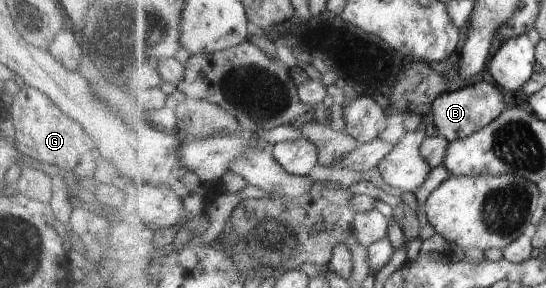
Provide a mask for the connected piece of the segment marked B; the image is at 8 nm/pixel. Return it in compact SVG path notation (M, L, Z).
M477 81L473 85L463 87L458 91L444 92L432 104L434 126L438 131L437 133L449 142L474 135L506 112L507 105L505 105L503 96L503 90L499 90L497 85L487 83L487 81Z

